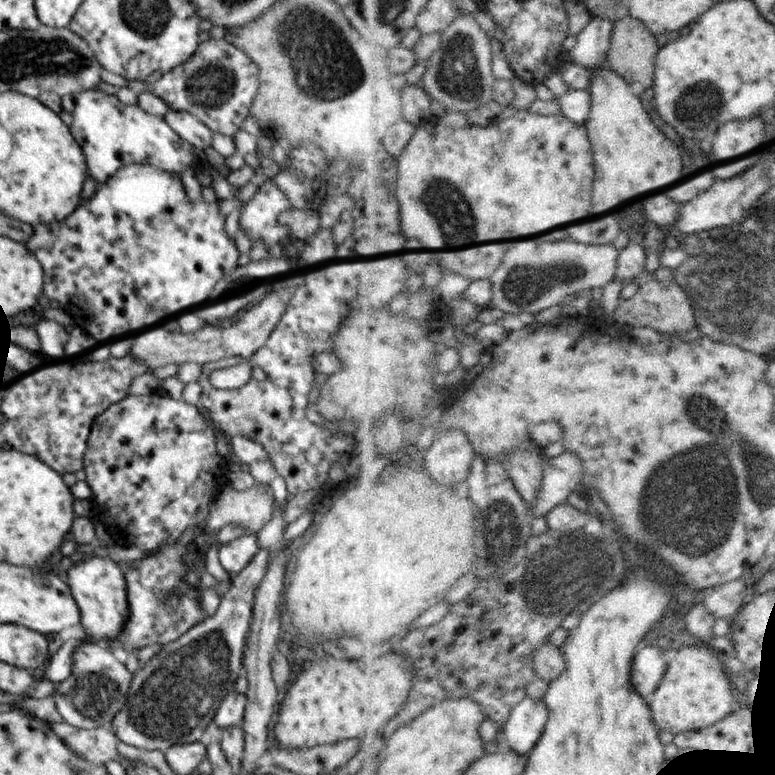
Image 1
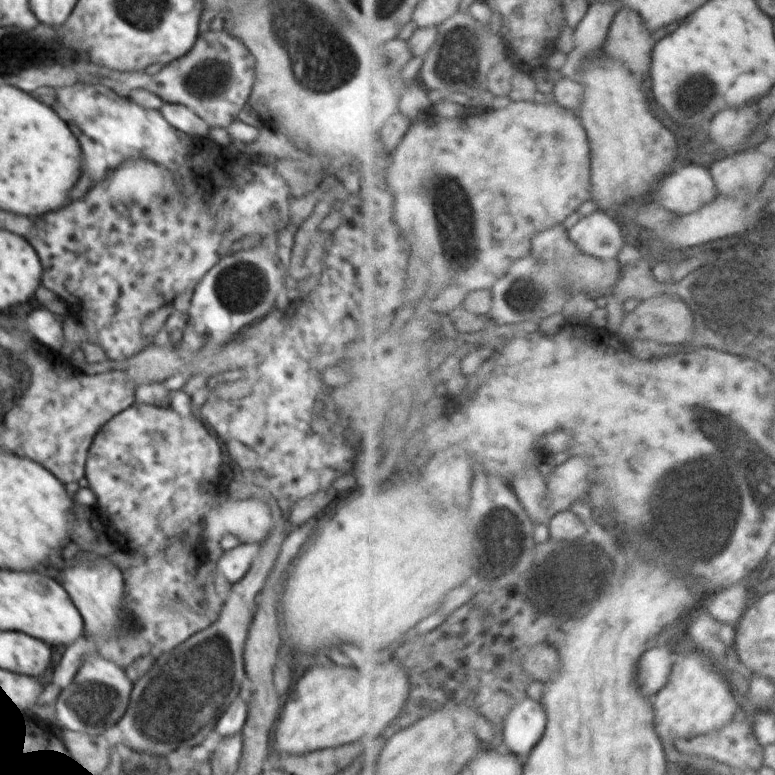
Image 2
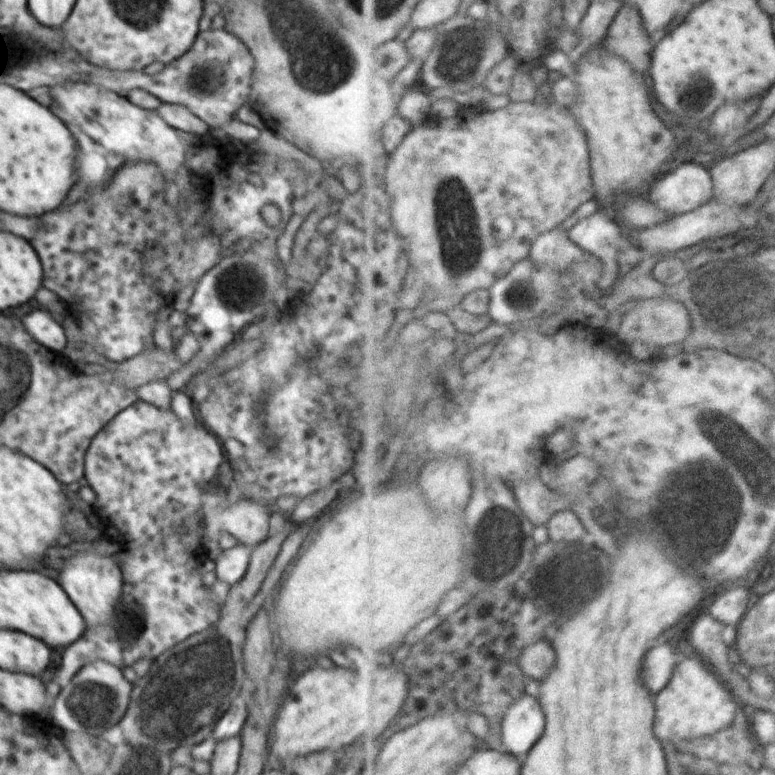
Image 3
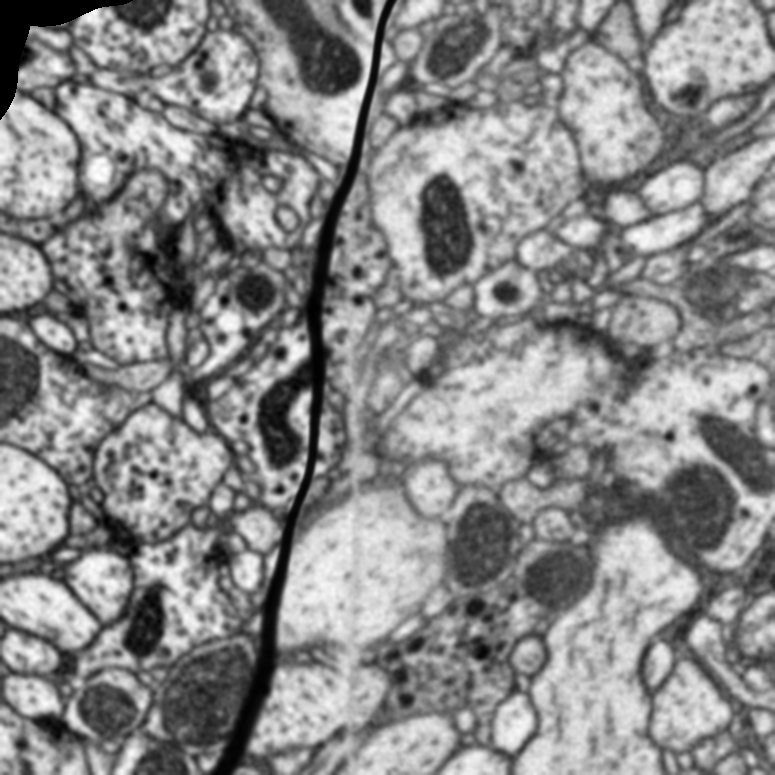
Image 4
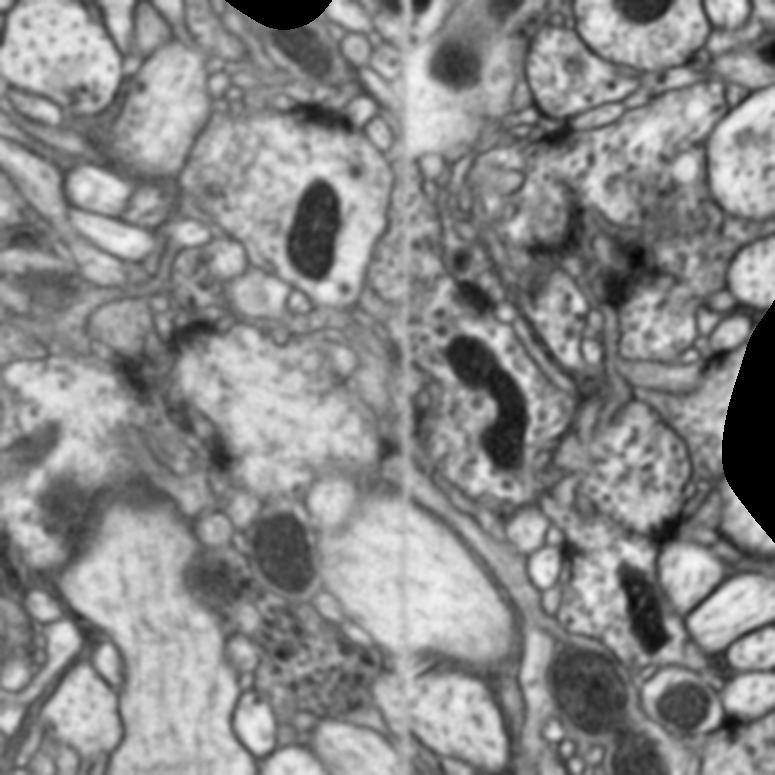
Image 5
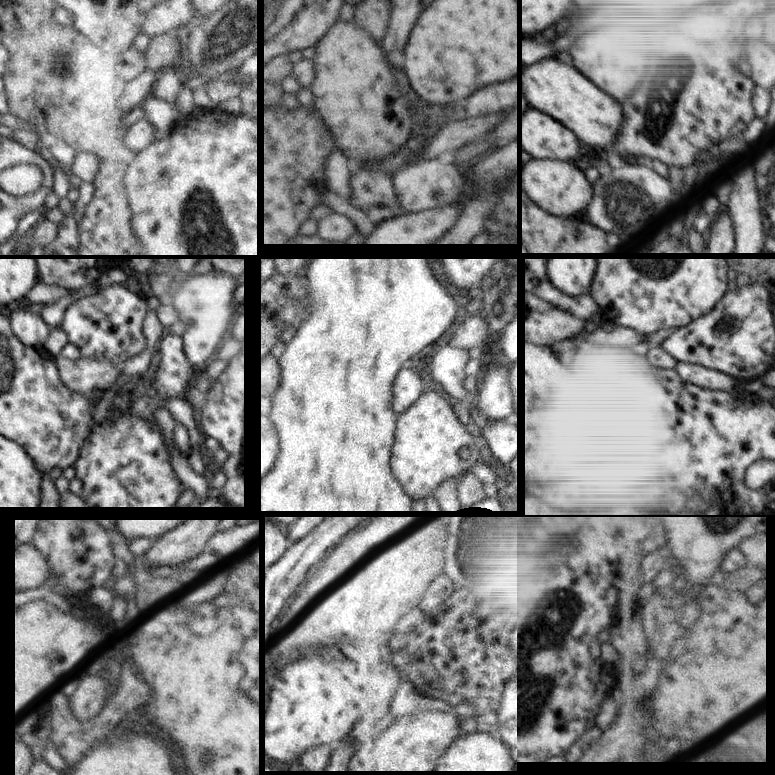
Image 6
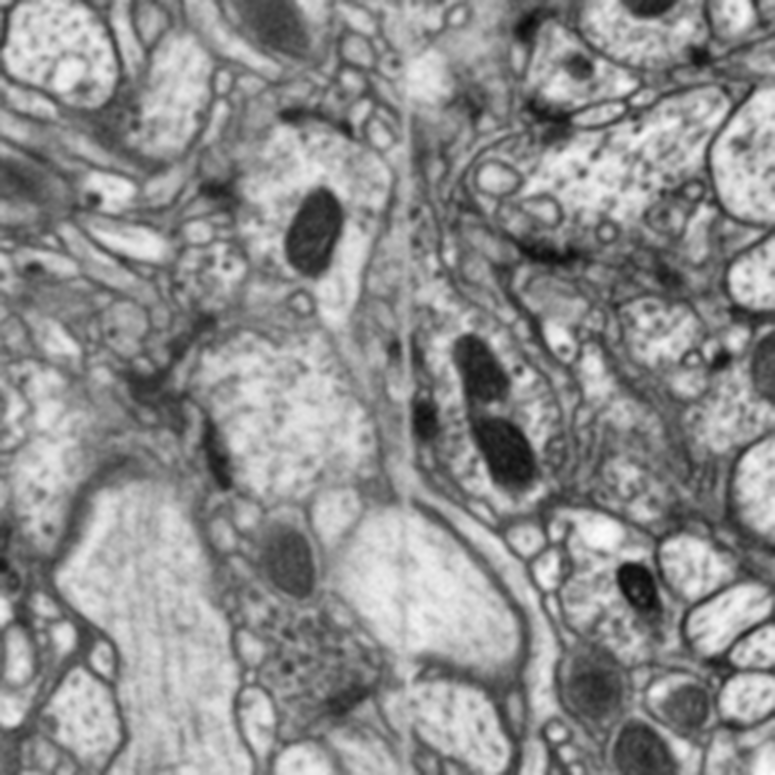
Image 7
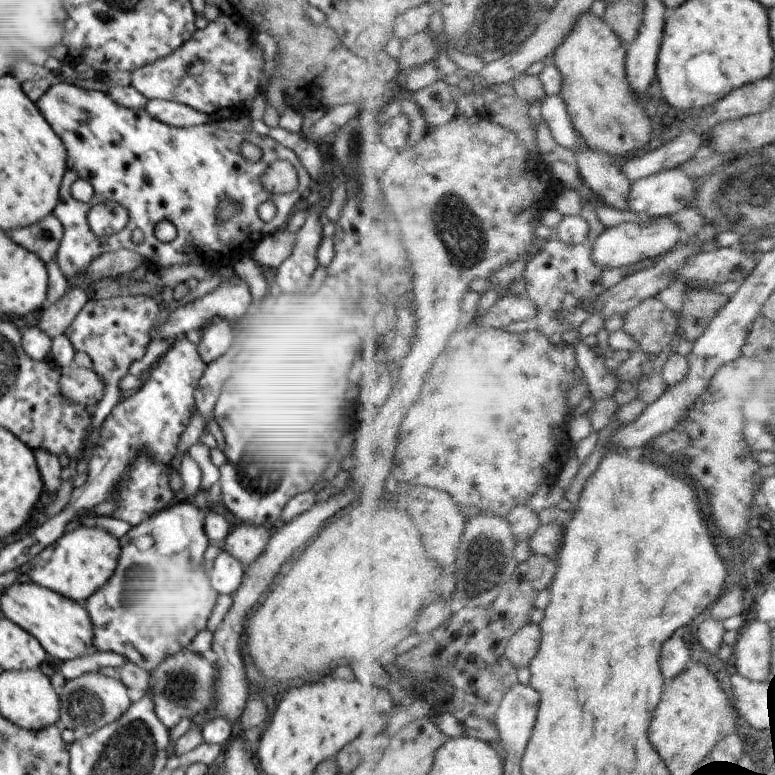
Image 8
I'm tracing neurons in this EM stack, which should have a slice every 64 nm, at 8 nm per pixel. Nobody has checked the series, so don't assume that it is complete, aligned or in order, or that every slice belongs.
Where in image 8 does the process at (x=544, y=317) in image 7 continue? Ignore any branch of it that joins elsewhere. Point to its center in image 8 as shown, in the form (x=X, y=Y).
(x=218, y=337)

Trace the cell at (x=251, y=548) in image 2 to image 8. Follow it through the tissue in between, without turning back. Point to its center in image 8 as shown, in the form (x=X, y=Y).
(x=226, y=577)

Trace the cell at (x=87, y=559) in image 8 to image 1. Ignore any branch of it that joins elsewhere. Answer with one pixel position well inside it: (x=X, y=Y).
(x=97, y=585)

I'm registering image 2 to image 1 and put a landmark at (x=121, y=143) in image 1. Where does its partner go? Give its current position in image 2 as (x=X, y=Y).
(x=119, y=136)

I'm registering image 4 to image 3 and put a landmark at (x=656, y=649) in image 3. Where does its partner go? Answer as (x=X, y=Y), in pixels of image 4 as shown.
(x=652, y=648)

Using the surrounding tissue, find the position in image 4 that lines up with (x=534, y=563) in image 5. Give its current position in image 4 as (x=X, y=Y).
(x=256, y=567)

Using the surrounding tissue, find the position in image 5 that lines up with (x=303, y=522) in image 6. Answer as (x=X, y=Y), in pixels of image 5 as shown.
(x=487, y=514)

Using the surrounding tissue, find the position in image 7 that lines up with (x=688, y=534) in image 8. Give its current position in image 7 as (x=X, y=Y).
(x=86, y=534)

